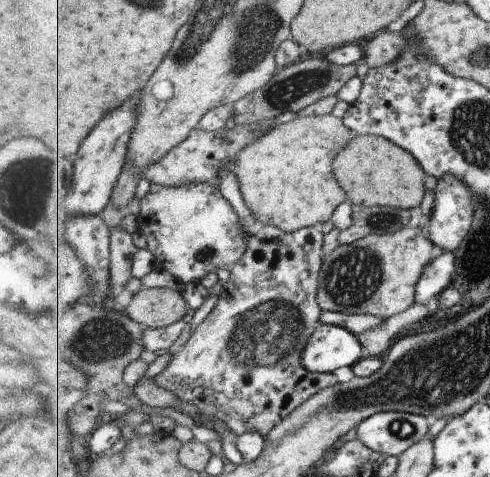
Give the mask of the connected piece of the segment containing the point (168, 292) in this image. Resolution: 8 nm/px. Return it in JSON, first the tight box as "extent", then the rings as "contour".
{"extent":[126,286,190,329],"contour":[[[142,286],[126,302],[126,313],[147,329],[161,329],[183,320],[190,308],[182,290],[171,288],[147,289]]]}

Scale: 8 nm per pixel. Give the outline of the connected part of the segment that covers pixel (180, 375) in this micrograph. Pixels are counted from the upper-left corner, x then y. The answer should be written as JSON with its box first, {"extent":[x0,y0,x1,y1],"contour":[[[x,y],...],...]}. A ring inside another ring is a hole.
{"extent":[155,225,339,440],"contour":[[[261,225],[246,254],[229,270],[230,277],[215,308],[191,333],[183,349],[155,377],[161,388],[171,390],[179,400],[191,402],[199,408],[199,418],[192,420],[195,425],[210,428],[205,420],[215,420],[211,426],[216,427],[217,422],[223,420],[237,436],[257,432],[267,440],[275,426],[299,410],[299,406],[309,402],[315,394],[339,384],[335,374],[311,372],[303,366],[303,355],[322,322],[318,296],[325,261],[325,238],[319,226],[315,225],[296,232],[281,230],[279,226]]]}

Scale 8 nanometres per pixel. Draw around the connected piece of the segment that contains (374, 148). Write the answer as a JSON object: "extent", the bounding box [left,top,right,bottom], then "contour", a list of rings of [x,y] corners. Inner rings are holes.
{"extent":[334,135,425,210],"contour":[[[356,135],[355,142],[334,160],[335,176],[355,204],[391,207],[403,210],[419,207],[425,200],[425,176],[421,163],[413,154],[383,136]]]}

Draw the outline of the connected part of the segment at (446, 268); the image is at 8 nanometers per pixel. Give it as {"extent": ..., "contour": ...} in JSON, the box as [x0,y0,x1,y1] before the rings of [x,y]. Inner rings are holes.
{"extent":[417,250,457,305],"contour":[[[454,250],[440,252],[438,257],[423,274],[417,289],[417,302],[419,304],[434,305],[439,295],[443,294],[451,285],[451,278],[457,272],[457,258],[453,256]]]}

